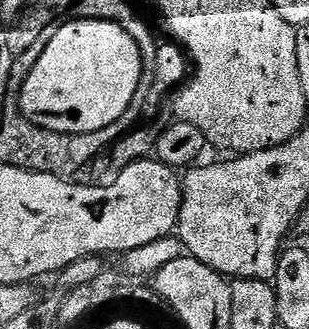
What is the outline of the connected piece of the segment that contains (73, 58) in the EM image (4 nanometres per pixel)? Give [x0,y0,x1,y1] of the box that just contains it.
[19,17,145,133]

